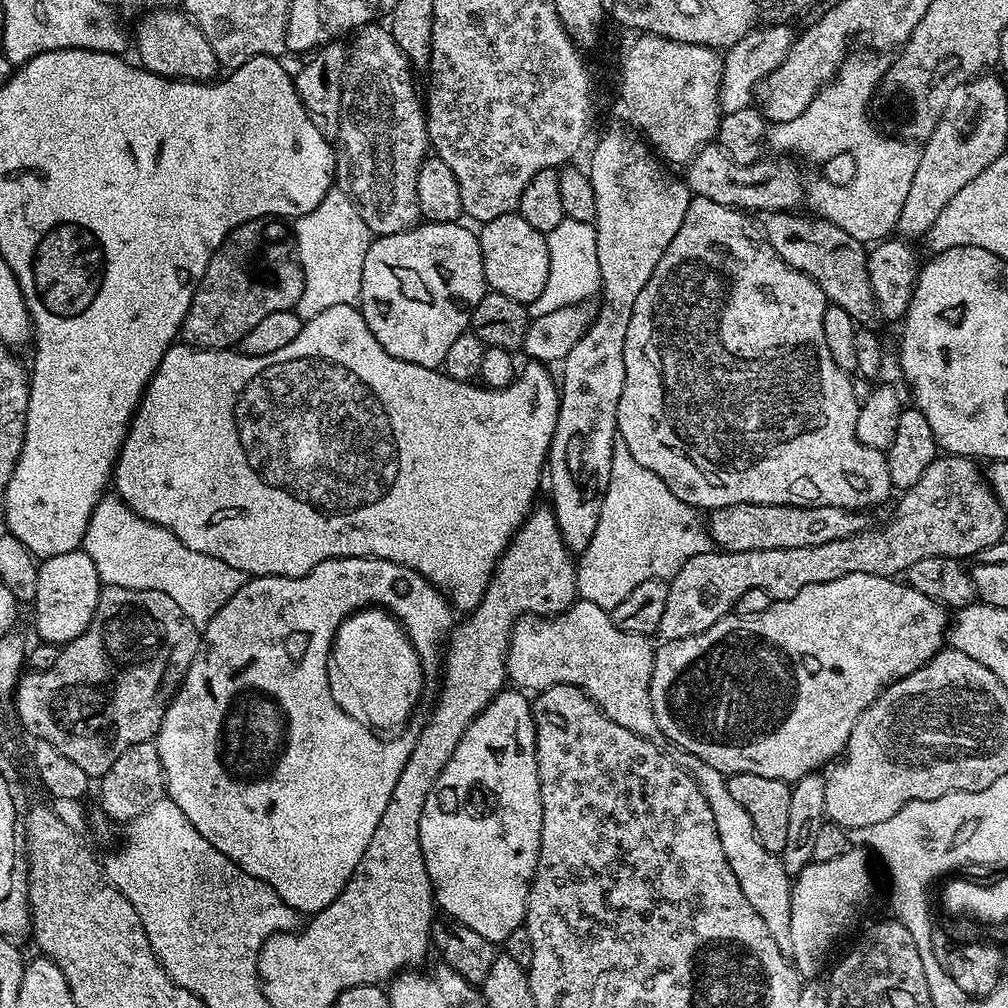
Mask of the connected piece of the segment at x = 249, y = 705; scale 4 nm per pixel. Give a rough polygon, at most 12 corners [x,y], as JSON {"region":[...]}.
{"region":[[389,560],[254,576],[154,737],[167,799],[297,913],[350,882],[412,753],[334,702],[348,616],[421,657]]}

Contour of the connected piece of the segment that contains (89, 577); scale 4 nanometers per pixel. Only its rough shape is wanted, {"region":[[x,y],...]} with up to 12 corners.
{"region":[[83,550],[39,561],[36,632],[68,644],[90,626],[101,582]]}

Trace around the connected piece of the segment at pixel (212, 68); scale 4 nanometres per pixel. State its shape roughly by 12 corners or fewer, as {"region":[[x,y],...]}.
{"region":[[183,11],[141,15],[134,48],[149,72],[208,82],[221,71]]}

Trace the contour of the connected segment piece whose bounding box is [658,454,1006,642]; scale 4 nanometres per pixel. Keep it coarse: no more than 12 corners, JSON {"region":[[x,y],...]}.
{"region":[[940,454],[889,524],[820,546],[690,558],[661,641],[702,634],[746,590],[794,598],[846,574],[1001,543],[975,459]]}

